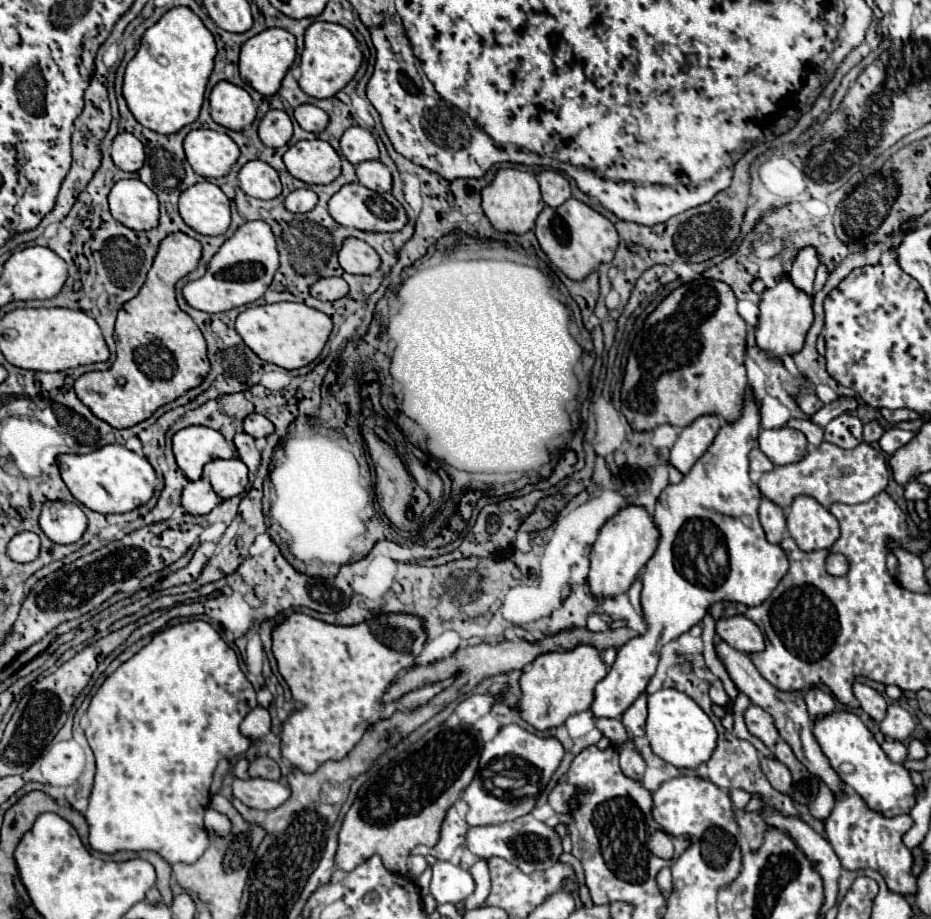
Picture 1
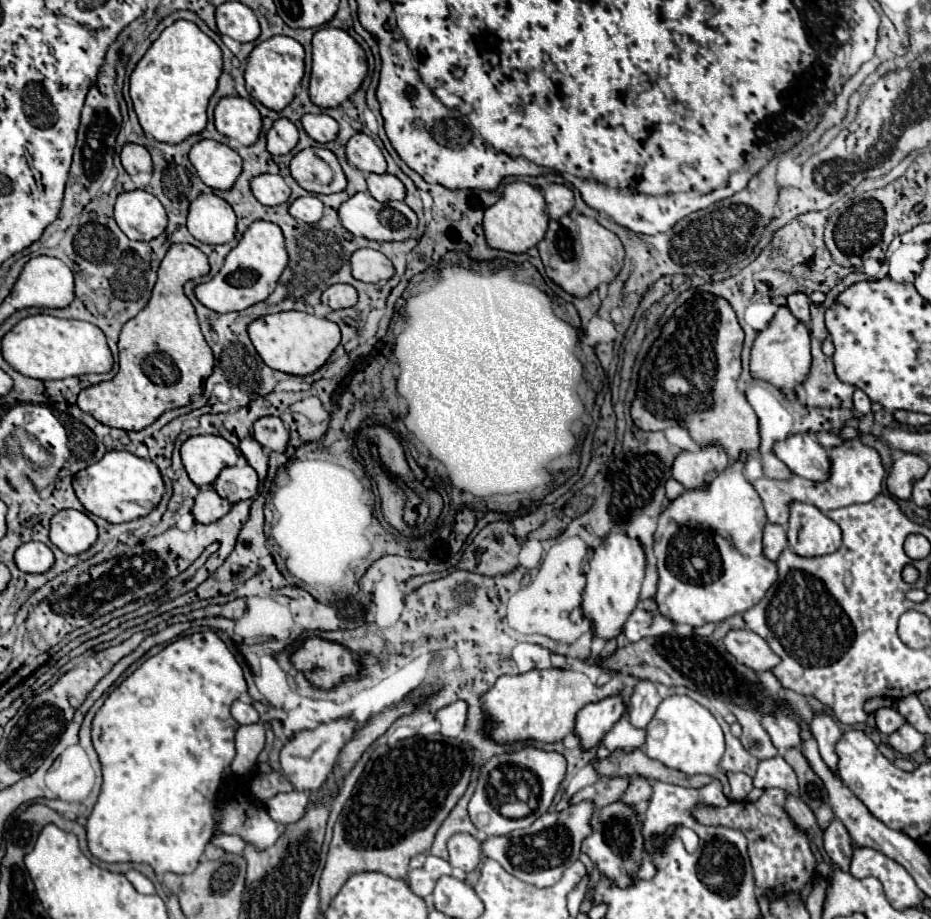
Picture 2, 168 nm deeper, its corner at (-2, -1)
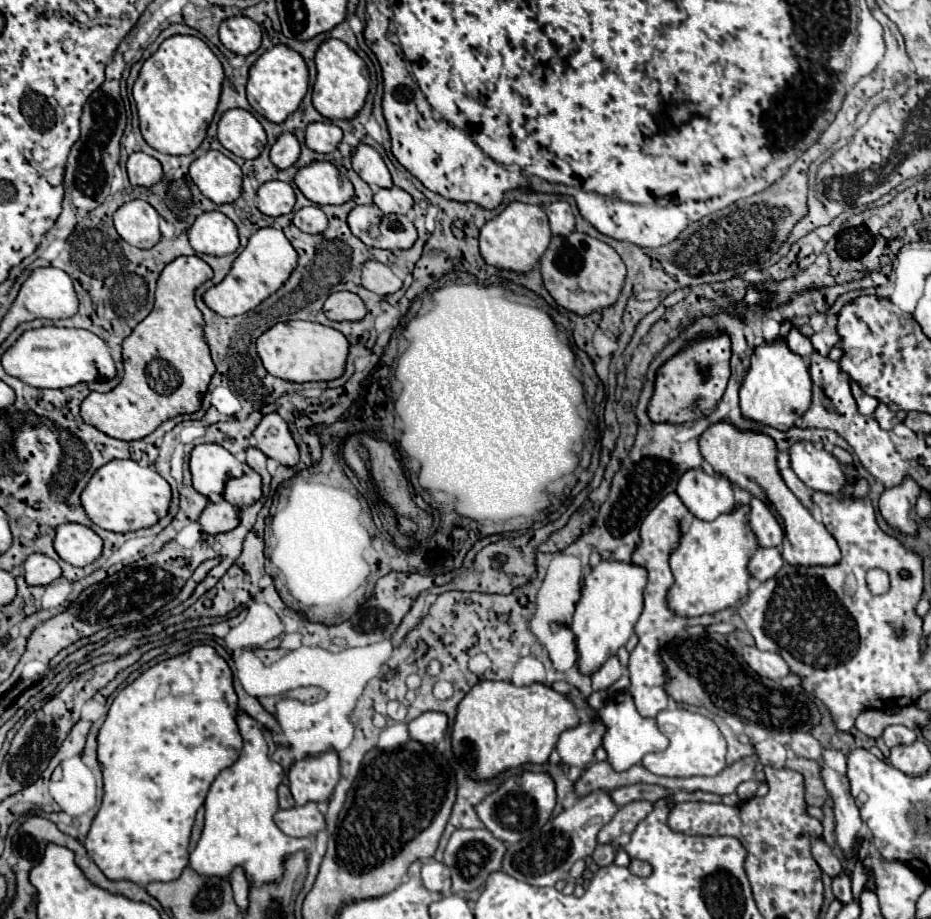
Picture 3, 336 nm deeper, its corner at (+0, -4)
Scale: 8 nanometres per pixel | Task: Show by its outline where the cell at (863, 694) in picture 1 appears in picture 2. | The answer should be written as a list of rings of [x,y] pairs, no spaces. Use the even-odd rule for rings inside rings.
[[[881,707],[875,711],[875,721],[877,721],[877,727],[883,735],[891,735],[893,731],[897,731],[905,719],[891,707]]]

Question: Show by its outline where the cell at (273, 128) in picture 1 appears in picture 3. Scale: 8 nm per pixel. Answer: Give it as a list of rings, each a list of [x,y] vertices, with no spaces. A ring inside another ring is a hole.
[[[285,132],[285,134],[281,134],[281,136],[277,138],[277,142],[275,142],[273,148],[271,148],[271,162],[273,162],[279,170],[291,168],[291,166],[297,162],[299,152],[301,152],[301,150],[299,150],[299,140],[297,140],[293,134]]]

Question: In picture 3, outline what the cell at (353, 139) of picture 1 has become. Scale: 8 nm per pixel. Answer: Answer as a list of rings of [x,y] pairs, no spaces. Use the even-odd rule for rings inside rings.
[[[357,146],[353,150],[353,170],[369,184],[369,186],[377,186],[377,188],[391,188],[393,180],[391,174],[383,162],[383,158],[379,156],[379,152],[371,146]]]

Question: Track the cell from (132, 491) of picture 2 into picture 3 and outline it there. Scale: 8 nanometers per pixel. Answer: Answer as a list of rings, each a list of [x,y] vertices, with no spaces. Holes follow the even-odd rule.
[[[111,460],[101,466],[81,494],[87,516],[103,530],[131,532],[151,528],[167,516],[171,504],[171,486],[153,468],[143,468],[135,460]]]

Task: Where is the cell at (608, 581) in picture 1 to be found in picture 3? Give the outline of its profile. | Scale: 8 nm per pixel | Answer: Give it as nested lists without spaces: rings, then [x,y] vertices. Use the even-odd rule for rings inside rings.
[[[601,560],[583,580],[583,592],[581,592],[581,600],[575,608],[573,620],[569,624],[569,630],[575,634],[575,644],[577,644],[577,670],[585,676],[595,674],[607,658],[615,656],[617,650],[621,646],[627,644],[627,640],[633,634],[633,626],[643,610],[643,588],[647,584],[647,570],[635,564],[623,564],[617,560]]]

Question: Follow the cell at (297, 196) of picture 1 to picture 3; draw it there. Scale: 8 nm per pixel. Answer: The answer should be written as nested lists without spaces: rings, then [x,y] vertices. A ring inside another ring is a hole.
[[[307,206],[307,208],[301,208],[299,212],[295,212],[293,224],[295,224],[301,232],[321,234],[321,232],[327,228],[329,220],[327,220],[327,216],[321,212],[321,208],[317,208],[317,206]]]

